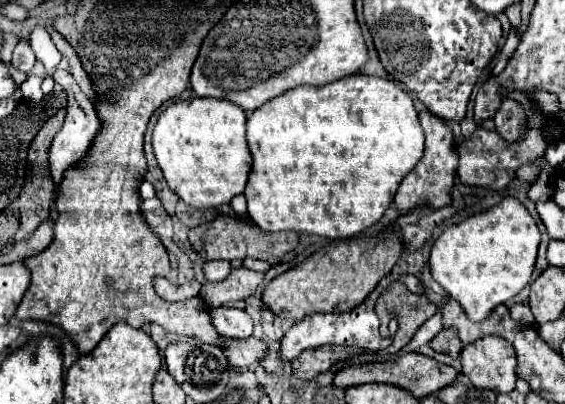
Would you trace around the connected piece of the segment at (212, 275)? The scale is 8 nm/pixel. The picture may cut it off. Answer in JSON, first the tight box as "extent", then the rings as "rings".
{"extent":[205,260,231,282],"rings":[[[214,260],[205,264],[205,278],[209,282],[221,282],[229,276],[231,272],[231,264],[226,260]]]}

